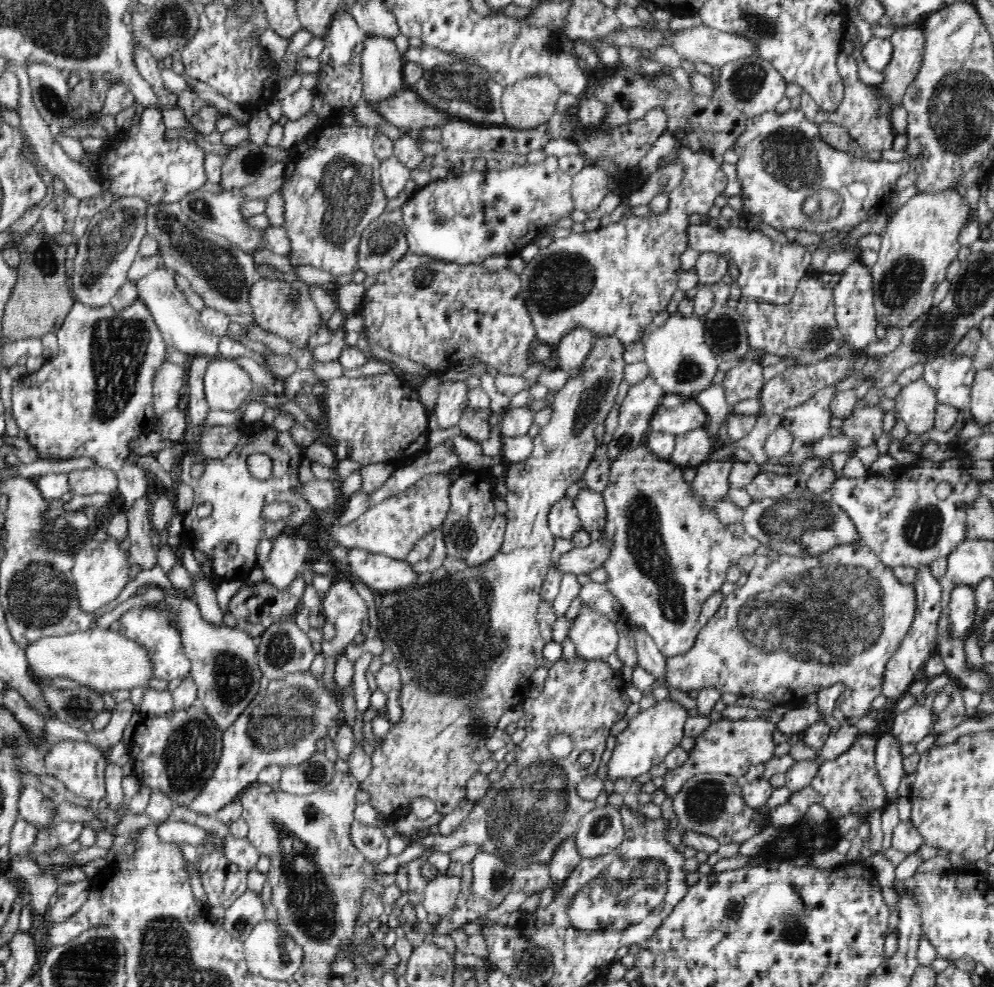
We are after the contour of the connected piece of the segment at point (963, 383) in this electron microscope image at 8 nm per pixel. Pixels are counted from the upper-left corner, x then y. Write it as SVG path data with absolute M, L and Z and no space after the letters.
M952 352L923 366L923 379L935 389L938 403L950 404L960 410L969 406L977 372L972 362L969 357Z

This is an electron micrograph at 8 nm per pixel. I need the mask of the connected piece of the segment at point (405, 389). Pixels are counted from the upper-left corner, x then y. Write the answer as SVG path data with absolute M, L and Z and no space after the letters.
M394 373L377 374L349 378L342 375L325 382L327 386L326 404L328 405L328 432L335 439L345 439L348 446L348 457L361 465L378 462L410 461L427 440L428 410L417 398L417 388L411 381L406 381Z

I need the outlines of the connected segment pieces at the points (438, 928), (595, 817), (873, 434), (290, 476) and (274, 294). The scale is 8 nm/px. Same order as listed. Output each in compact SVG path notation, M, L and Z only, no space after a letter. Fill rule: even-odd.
M464 864L461 873L461 886L458 900L454 904L454 908L450 910L450 914L442 917L438 923L434 925L433 932L435 934L448 934L450 930L462 928L464 924L470 924L477 918L486 914L490 909L486 902L475 897L471 889L472 867L470 864Z
M608 804L596 807L579 820L576 851L590 859L610 854L624 841L624 833L619 809Z
M880 404L855 408L843 419L840 434L853 440L855 451L866 446L874 446L883 433L884 412Z
M252 426L250 436L246 436L246 434L240 436L238 444L226 458L206 459L201 450L198 450L196 454L180 457L182 483L188 484L194 490L193 505L184 513L181 538L193 549L206 554L206 561L210 563L213 576L217 576L220 580L245 577L257 566L256 546L260 540L266 538L266 540L272 541L292 528L302 527L314 513L314 510L303 500L300 486L304 486L304 482L298 478L298 470L302 466L302 460L306 457L302 451L306 452L306 447L296 443L294 437L290 438L290 442L286 442L290 446L286 444L268 446L264 436L256 436L258 428L260 426ZM252 436L256 440L252 444L246 444L248 438L252 438ZM255 452L270 457L273 464L270 478L260 480L254 478L248 471L246 458ZM200 461L205 461L203 475L200 478L193 478L190 475L190 468L192 468L192 464ZM204 502L212 504L213 510L210 516L199 518L196 510ZM272 502L289 502L298 509L290 518L283 518L276 522L266 521L260 512L264 506ZM230 544L236 544L234 556L230 556L227 552Z
M257 278L249 292L249 305L252 307L255 323L267 332L289 340L294 346L307 348L310 336L314 336L322 324L321 314L308 296L308 284L290 284L282 279Z

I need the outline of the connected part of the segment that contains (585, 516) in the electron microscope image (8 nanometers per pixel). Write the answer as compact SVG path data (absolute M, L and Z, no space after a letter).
M581 489L575 498L574 506L582 526L590 533L591 540L601 540L602 528L605 524L605 502L603 493L595 489Z

